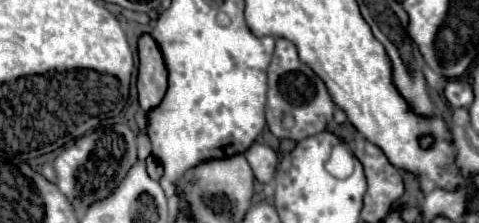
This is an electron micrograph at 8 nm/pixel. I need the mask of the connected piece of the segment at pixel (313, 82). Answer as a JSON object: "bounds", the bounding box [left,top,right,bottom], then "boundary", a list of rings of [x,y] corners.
{"bounds":[266,38,334,140],"boundary":[[[278,38],[272,62],[268,66],[268,94],[266,94],[266,122],[270,132],[276,138],[290,138],[290,140],[304,140],[306,136],[322,132],[334,114],[334,100],[330,98],[324,82],[314,74],[312,68],[300,62],[296,54],[296,46],[286,40]]]}

